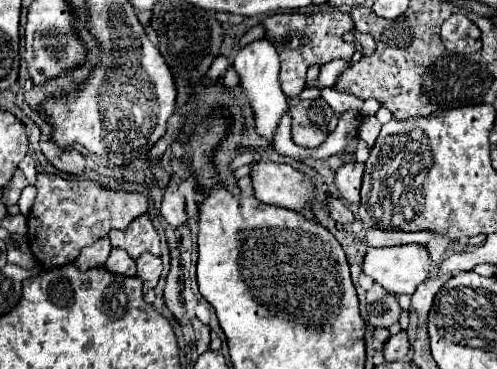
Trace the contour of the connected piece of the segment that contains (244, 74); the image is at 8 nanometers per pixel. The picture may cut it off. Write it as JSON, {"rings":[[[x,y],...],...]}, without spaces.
{"rings":[[[267,38],[255,40],[253,44],[239,50],[239,54],[235,56],[233,68],[239,74],[239,86],[251,104],[253,120],[255,120],[255,132],[273,146],[275,130],[277,130],[283,114],[289,108],[287,98],[285,98],[281,84],[279,84],[279,56],[277,56],[275,46]]]}

